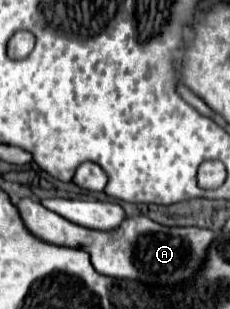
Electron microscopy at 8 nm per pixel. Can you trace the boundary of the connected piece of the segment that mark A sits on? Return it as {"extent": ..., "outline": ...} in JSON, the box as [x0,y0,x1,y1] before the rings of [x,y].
{"extent":[16,197,214,287],"outline":[[[30,197],[20,199],[16,207],[26,229],[30,229],[34,237],[52,245],[74,247],[74,249],[80,247],[88,251],[94,269],[114,279],[134,279],[152,285],[172,283],[172,287],[184,285],[184,281],[194,279],[196,273],[202,271],[208,257],[210,243],[214,241],[214,233],[210,229],[164,227],[144,215],[126,217],[122,225],[114,231],[94,231],[94,229],[80,227],[76,223],[68,223],[68,219],[60,217],[58,213],[52,213],[50,209],[40,205],[40,201],[34,201]]]}

